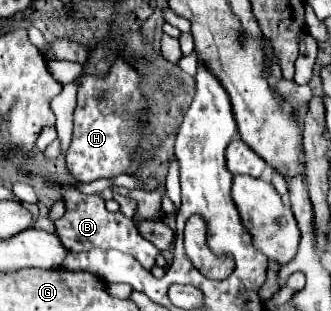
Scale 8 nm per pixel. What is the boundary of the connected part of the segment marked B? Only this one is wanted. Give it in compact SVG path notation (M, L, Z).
M52 185L52 187L56 187L66 207L66 213L60 219L56 219L54 225L56 225L56 235L60 237L62 245L68 251L80 253L80 251L92 251L92 249L118 249L132 255L144 269L150 269L154 265L154 259L160 251L138 233L132 219L126 219L122 213L110 213L104 207L102 197L84 195L74 185Z

